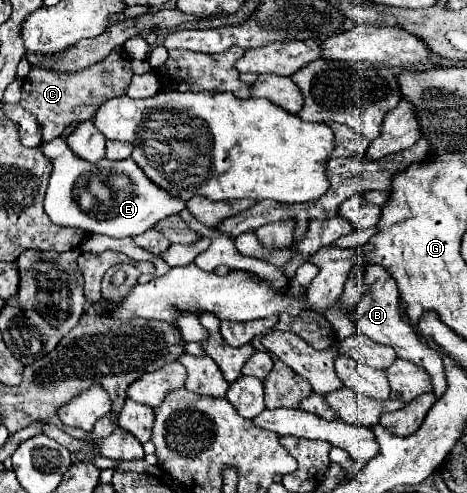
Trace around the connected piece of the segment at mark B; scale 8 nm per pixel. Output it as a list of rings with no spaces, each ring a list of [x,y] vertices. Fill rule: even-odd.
[[[371,264],[367,268],[367,274],[365,274],[365,282],[369,286],[369,294],[363,296],[357,304],[357,310],[355,310],[355,324],[357,324],[357,330],[363,332],[365,336],[369,336],[371,340],[375,342],[381,342],[381,344],[387,344],[387,346],[393,346],[397,350],[397,356],[403,358],[403,360],[409,360],[409,362],[415,362],[417,366],[425,368],[433,380],[433,388],[435,388],[435,396],[441,396],[447,388],[447,382],[445,382],[445,370],[443,370],[443,358],[441,358],[441,352],[435,350],[435,348],[429,348],[425,342],[421,342],[421,338],[417,338],[415,334],[415,328],[403,320],[401,316],[401,308],[399,308],[399,292],[397,292],[397,284],[393,282],[393,278],[377,264]]]

